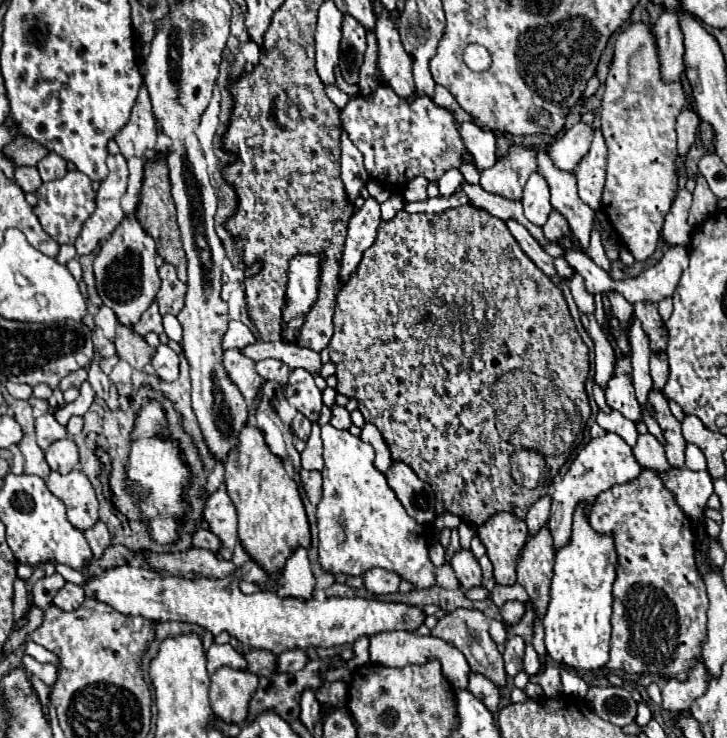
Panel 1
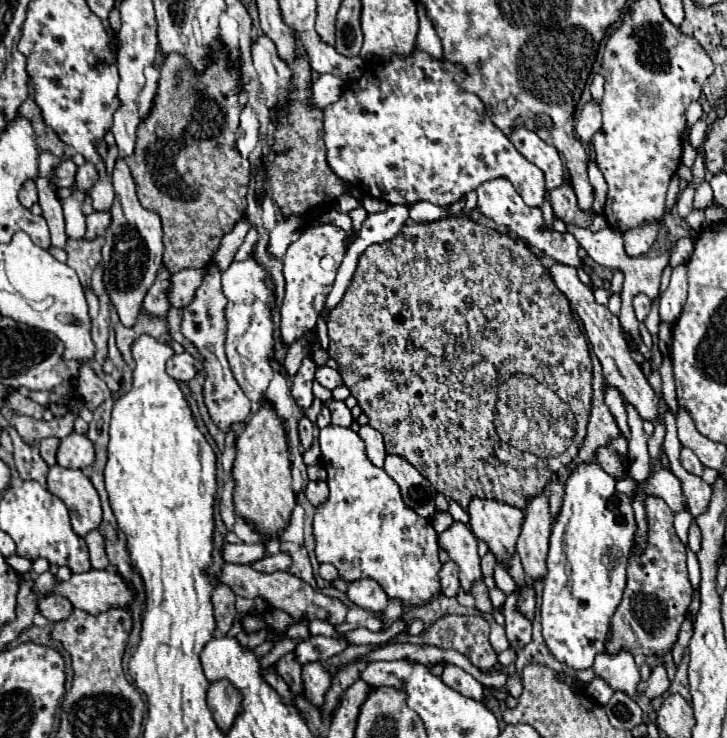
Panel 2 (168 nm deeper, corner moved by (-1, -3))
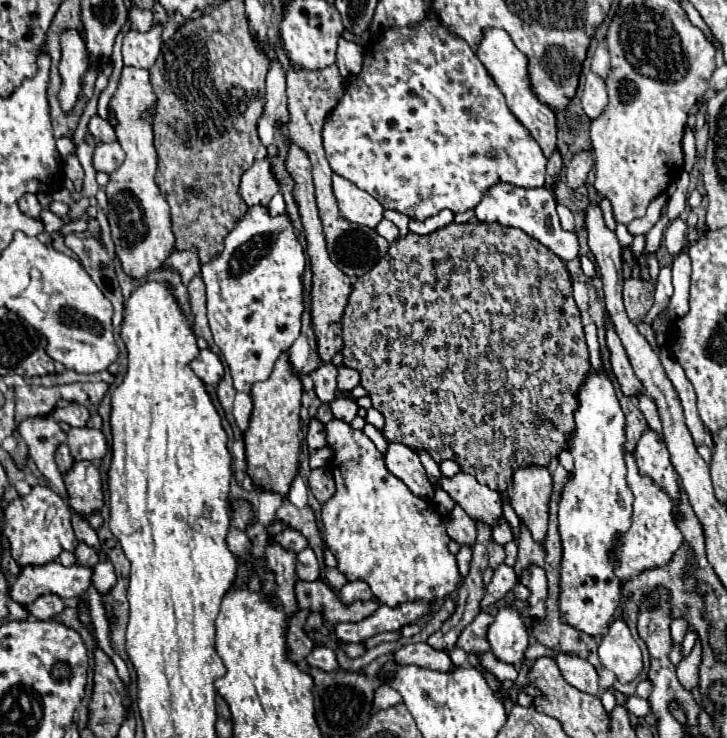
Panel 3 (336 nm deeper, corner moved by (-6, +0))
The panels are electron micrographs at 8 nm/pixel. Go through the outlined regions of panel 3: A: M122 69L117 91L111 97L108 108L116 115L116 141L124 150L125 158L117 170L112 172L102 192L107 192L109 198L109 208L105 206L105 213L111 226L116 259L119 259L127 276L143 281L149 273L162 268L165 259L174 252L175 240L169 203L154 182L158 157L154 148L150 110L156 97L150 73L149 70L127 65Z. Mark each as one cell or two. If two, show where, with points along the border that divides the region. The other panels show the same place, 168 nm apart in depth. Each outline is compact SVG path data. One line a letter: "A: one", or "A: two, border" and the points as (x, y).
A: one

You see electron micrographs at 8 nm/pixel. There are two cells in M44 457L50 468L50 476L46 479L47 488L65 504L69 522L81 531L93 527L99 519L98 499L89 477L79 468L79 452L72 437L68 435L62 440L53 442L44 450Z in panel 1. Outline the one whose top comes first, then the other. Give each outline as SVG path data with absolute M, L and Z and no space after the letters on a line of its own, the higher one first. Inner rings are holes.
M70 435L48 446L44 450L44 457L50 471L59 474L69 474L73 469L79 468L78 448Z
M80 468L64 475L50 471L46 485L65 504L66 516L72 526L84 531L95 525L99 519L97 495L89 477Z

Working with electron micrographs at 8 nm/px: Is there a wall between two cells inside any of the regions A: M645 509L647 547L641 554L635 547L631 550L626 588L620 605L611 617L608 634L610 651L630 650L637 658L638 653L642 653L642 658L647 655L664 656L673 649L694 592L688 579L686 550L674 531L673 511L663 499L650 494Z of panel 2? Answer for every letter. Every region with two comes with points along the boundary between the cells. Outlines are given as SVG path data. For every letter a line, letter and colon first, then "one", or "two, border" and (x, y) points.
A: one

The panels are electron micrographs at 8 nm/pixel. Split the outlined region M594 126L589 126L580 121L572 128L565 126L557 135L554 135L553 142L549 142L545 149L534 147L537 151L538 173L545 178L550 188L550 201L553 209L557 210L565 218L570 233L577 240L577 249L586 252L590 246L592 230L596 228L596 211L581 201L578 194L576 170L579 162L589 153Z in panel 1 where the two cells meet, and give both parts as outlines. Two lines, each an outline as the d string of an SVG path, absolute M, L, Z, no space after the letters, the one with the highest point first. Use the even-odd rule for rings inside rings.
M580 121L572 128L565 126L554 135L553 142L545 146L544 152L549 155L556 168L576 175L579 162L589 153L593 136L594 126Z
M534 147L534 151L537 151L538 173L541 173L550 188L552 208L565 218L570 233L577 240L577 249L586 252L592 230L597 227L596 211L579 198L576 175L556 168L544 149Z

